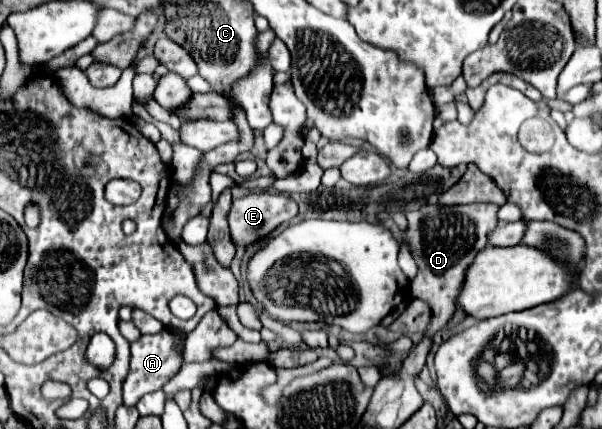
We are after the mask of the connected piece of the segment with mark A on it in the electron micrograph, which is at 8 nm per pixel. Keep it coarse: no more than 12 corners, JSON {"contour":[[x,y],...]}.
{"contour":[[168,328],[132,342],[124,404],[160,390],[180,366]]}

